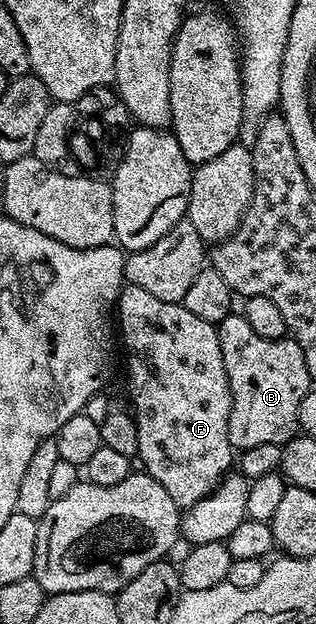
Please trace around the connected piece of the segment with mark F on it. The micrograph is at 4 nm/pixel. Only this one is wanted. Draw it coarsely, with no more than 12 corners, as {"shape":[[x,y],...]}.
{"shape":[[127,284],[139,458],[188,510],[229,472],[219,329]]}

